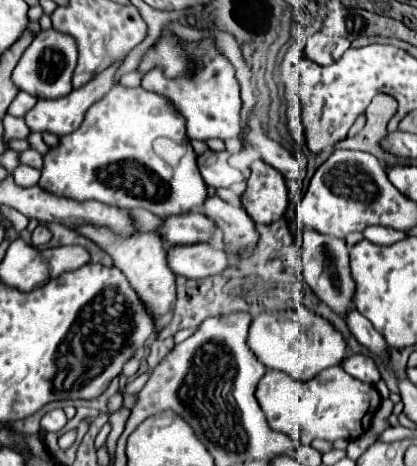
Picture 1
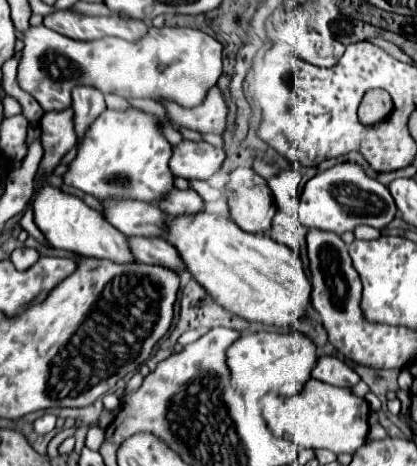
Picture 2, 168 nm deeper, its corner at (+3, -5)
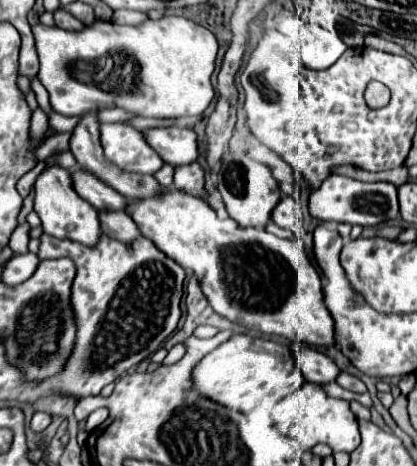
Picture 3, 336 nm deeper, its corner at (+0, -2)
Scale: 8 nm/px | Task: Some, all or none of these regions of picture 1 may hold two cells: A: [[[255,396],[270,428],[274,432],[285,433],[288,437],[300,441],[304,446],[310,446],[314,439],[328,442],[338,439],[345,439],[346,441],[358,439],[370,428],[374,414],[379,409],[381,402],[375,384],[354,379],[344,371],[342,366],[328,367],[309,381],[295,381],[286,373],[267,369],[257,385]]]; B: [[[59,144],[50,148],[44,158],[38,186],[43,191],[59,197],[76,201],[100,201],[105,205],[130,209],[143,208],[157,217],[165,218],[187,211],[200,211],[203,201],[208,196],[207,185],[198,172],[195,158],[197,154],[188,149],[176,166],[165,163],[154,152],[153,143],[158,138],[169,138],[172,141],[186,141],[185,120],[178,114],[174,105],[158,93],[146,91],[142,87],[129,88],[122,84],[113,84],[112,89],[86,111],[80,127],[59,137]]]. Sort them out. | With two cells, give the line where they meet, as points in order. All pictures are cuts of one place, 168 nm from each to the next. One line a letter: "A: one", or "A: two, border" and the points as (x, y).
A: one
B: one

